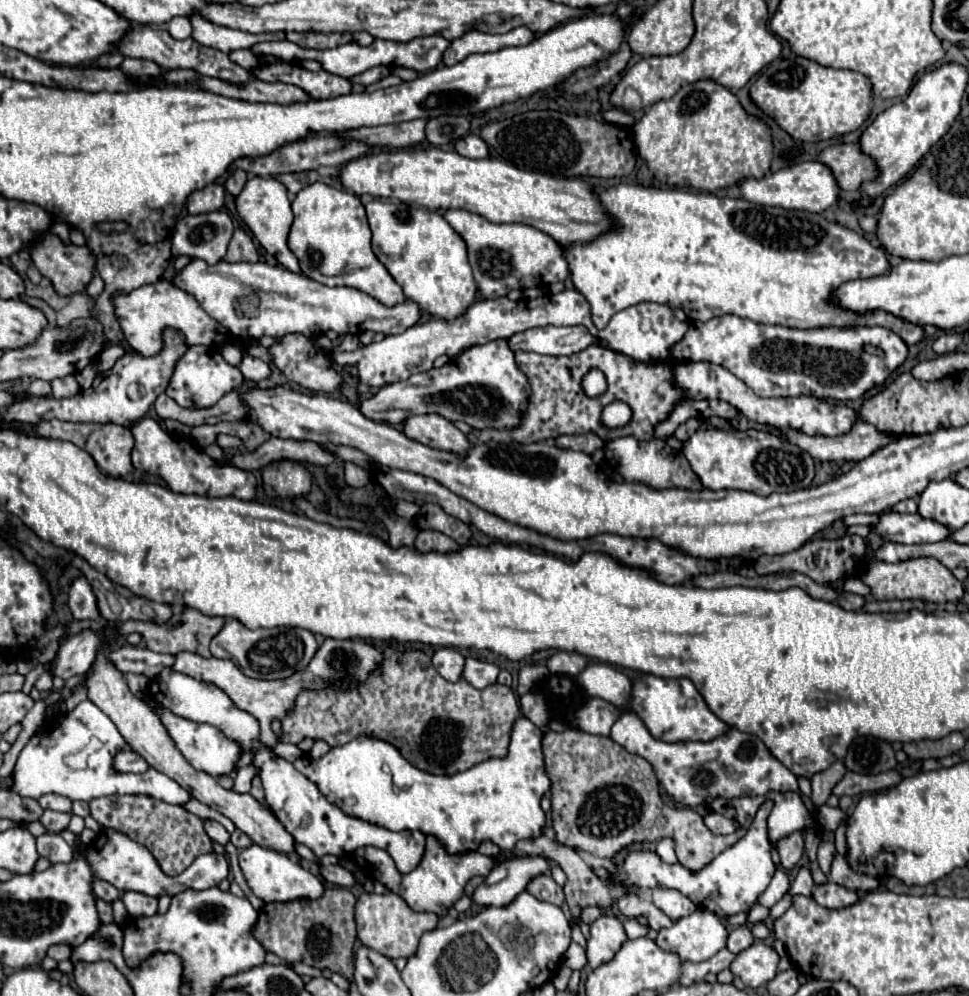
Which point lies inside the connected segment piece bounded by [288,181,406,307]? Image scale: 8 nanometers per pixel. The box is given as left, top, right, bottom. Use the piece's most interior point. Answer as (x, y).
(330, 236)

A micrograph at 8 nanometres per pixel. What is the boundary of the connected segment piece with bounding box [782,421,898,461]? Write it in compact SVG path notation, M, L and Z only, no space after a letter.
M858 421L854 429L842 437L810 437L794 429L782 433L790 443L802 447L820 461L862 461L870 457L870 453L882 449L882 445L890 445L890 441L898 439L864 421Z

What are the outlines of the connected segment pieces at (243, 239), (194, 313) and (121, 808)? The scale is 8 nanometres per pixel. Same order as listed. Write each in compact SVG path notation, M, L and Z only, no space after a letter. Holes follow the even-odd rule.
M244 229L234 231L234 237L228 245L228 253L224 259L226 261L250 261L250 263L258 261L258 249L252 237Z
M164 279L150 283L150 285L142 285L142 287L130 291L130 293L118 293L114 297L114 311L116 311L116 319L118 319L118 323L124 331L130 347L136 349L144 357L152 357L162 349L160 339L162 339L164 327L180 329L186 335L188 345L220 345L220 343L232 341L226 335L224 327L218 321L214 321L198 305L198 301L190 293L174 287L170 281L164 281ZM210 333L214 333L212 335L214 343L210 339Z
M110 795L90 801L90 815L102 825L128 835L132 841L144 845L158 861L166 875L182 873L196 857L212 851L212 841L206 837L202 819L184 807L168 805L146 795Z

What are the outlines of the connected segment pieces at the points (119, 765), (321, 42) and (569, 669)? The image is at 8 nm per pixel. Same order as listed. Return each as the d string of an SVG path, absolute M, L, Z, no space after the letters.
M132 749L120 751L116 755L116 759L114 759L114 767L118 771L124 771L124 773L128 773L128 771L132 771L132 773L144 773L146 769L150 769L150 765L136 751L132 751Z
M286 33L286 39L302 45L306 49L334 49L342 43L350 43L352 35L350 33Z
M560 651L554 653L548 659L548 669L554 675L568 675L568 677L576 677L584 667L588 665L588 659L580 653L568 653L568 651Z

